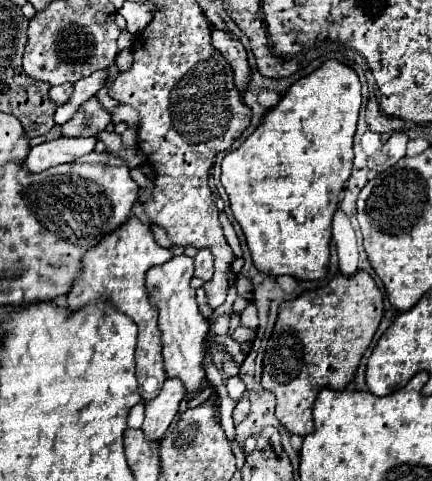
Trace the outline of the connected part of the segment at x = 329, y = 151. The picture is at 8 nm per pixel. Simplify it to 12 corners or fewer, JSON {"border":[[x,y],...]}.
{"border":[[299,79],[221,185],[255,267],[327,275],[361,83]]}

